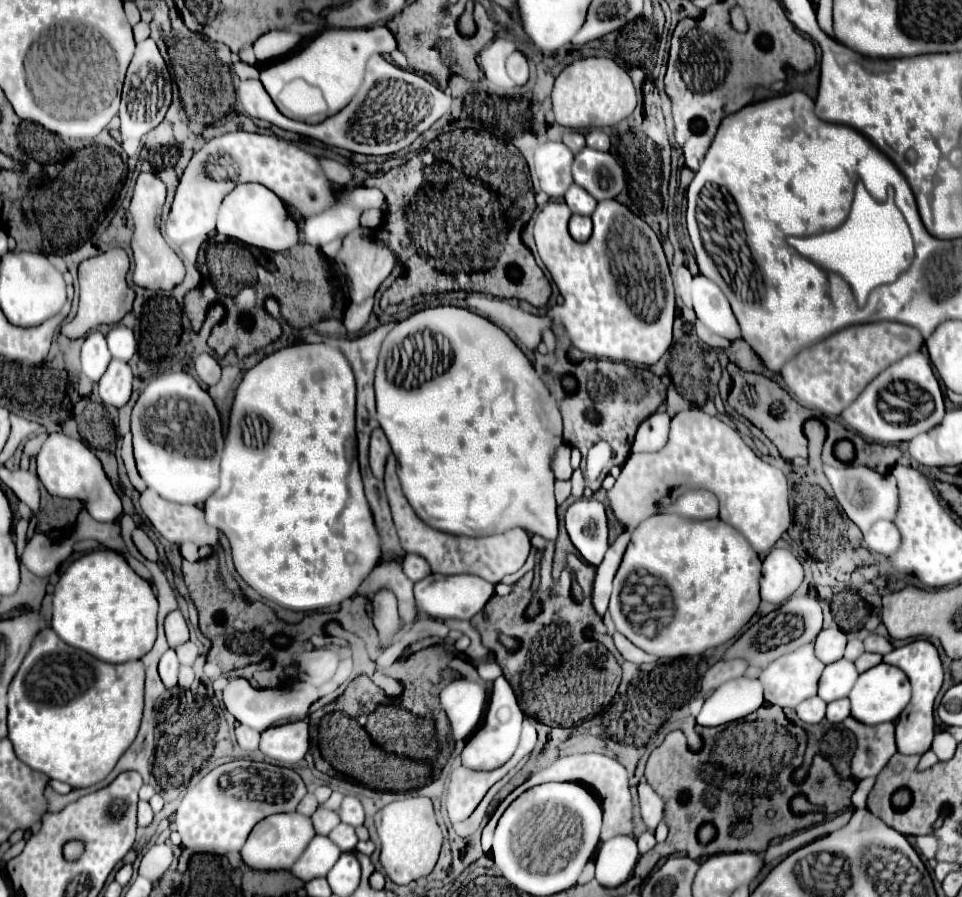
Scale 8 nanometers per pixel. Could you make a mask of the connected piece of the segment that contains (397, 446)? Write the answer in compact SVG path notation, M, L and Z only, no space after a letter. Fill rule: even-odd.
M438 306L438 308L430 308L430 310L422 310L412 314L408 320L400 322L396 326L396 330L390 332L390 336L384 340L382 344L382 352L380 352L380 360L378 360L378 368L376 368L376 396L378 396L378 422L380 428L384 430L392 452L398 460L398 478L402 484L402 492L406 496L406 500L410 502L410 506L414 508L416 516L426 522L428 526L446 532L446 534L458 534L458 536L490 536L490 534L500 534L506 532L510 528L524 528L532 534L538 534L546 540L556 542L558 540L558 516L556 516L556 500L554 500L554 474L550 468L552 456L556 452L556 448L562 444L562 420L560 420L560 412L556 408L554 398L550 396L548 388L544 386L544 382L538 378L534 366L530 364L530 360L522 354L522 350L506 336L504 330L500 330L496 324L492 324L490 320L466 310L466 308L454 308L454 306ZM422 330L430 330L434 334L444 336L450 342L452 348L452 364L448 366L448 370L444 370L442 374L436 374L430 380L420 380L420 374L412 374L412 370L404 370L402 366L402 376L388 376L388 358L392 356L394 348L400 348L402 342L416 332Z

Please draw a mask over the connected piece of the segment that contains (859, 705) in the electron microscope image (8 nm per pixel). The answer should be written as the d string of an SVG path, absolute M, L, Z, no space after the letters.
M882 662L858 676L858 682L854 684L848 698L852 702L852 718L856 718L858 722L872 726L882 722L894 722L910 702L910 682L902 670Z

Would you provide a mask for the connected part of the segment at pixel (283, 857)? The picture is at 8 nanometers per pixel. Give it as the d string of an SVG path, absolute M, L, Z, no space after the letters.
M290 812L290 814L274 814L266 820L258 822L250 832L246 846L242 848L242 860L256 870L290 870L290 866L300 858L306 844L314 838L314 828L310 818Z

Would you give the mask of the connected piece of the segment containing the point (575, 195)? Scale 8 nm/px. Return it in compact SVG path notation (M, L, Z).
M572 184L568 188L568 192L564 194L564 200L566 200L568 208L572 210L572 214L580 214L580 216L590 216L598 204L584 188L580 188L576 184Z

